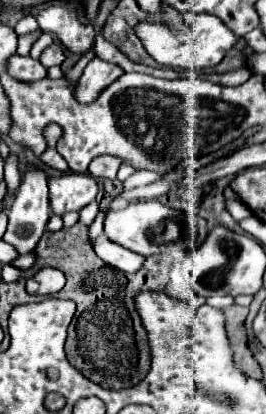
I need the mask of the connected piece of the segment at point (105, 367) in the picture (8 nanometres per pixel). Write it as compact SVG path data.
M75 223L71 229L61 229L59 233L47 231L35 249L37 263L25 271L25 275L35 275L43 267L53 267L65 273L65 287L55 293L59 299L73 299L77 303L75 317L69 327L65 353L69 363L81 371L89 381L105 389L129 389L141 383L151 369L151 349L147 345L147 331L135 311L133 297L141 289L163 291L167 283L169 261L163 255L147 257L137 273L123 273L115 267L103 263L93 247L87 243L87 227Z

